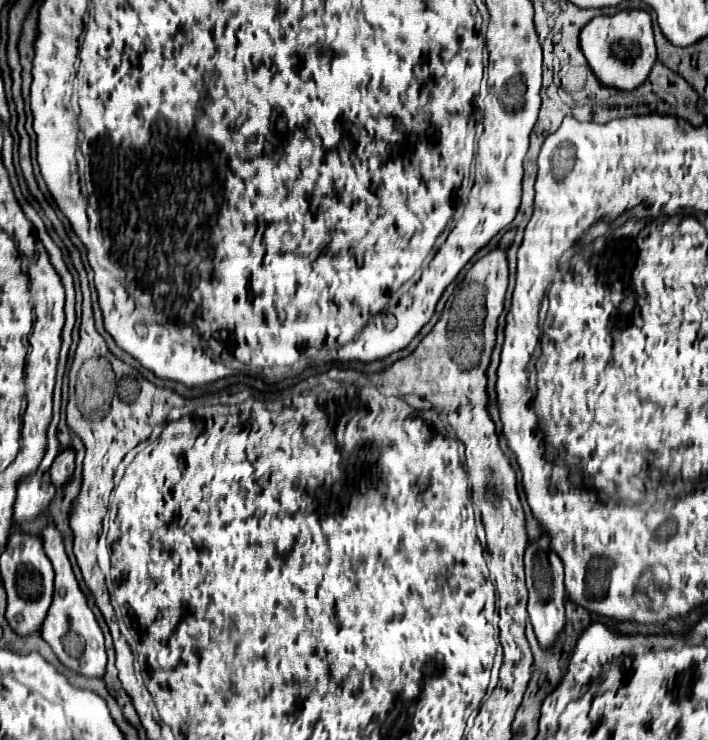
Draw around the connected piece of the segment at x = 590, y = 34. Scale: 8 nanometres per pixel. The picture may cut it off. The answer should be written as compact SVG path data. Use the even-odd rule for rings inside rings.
M622 10L614 16L596 16L590 20L580 34L580 48L604 86L614 86L620 90L634 90L638 88L650 74L652 64L656 62L656 44L652 34L652 24L648 22L648 12L644 10ZM628 42L636 46L640 52L634 58L622 58L614 52L614 44Z

